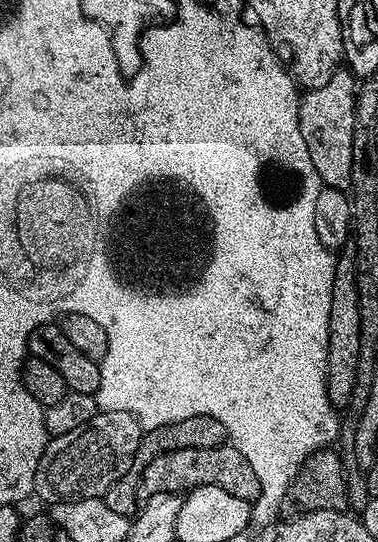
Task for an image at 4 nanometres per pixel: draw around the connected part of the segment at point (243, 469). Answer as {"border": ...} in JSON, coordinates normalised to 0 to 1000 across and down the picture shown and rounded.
{"border":[[[608,817],[574,825],[532,825],[529,828],[471,828],[429,836],[402,847],[365,875],[368,899],[362,917],[384,926],[418,910],[492,911],[526,899],[585,899],[606,911],[656,926],[672,926],[685,913],[680,876],[669,876],[669,862]]]}

